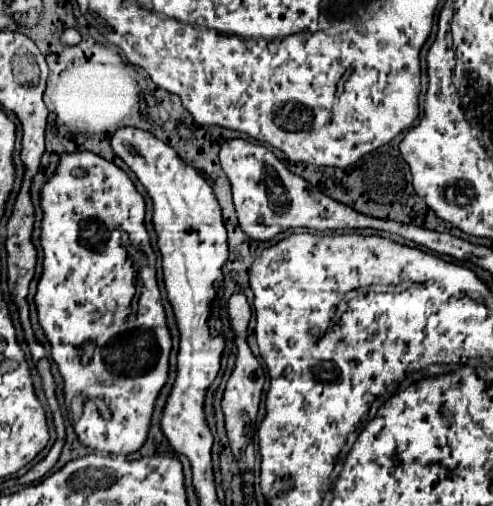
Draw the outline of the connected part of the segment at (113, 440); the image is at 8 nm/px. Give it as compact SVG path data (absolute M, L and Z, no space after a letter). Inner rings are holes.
M74 151L60 153L54 173L40 189L40 207L40 245L44 249L44 261L34 305L40 327L50 341L52 359L64 379L64 393L70 397L84 397L82 415L80 421L74 423L74 433L80 443L90 449L112 455L130 455L146 441L156 395L168 377L168 355L172 349L172 337L166 327L166 313L156 283L156 255L144 227L144 197L136 191L132 179L112 161L106 161L92 151ZM126 243L138 247L146 257L146 265L140 271L142 293L138 297L134 321L128 321L128 307L132 307L138 271L128 265L128 253L126 259L112 259L112 245Z

